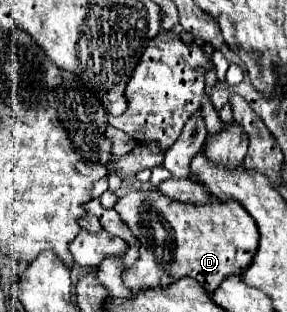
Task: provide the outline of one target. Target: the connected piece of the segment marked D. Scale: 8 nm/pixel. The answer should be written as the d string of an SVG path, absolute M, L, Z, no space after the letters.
M140 189L118 199L114 209L140 241L140 259L134 263L134 267L126 267L126 275L122 277L124 285L134 293L142 291L144 287L164 287L182 277L194 277L208 293L212 293L228 275L242 275L258 249L258 227L250 213L246 213L246 209L234 201L222 203L220 199L212 199L208 203L194 205L170 199L156 189Z

